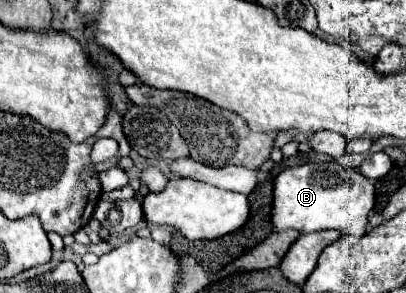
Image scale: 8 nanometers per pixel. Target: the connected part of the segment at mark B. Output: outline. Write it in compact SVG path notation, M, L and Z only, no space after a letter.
M305 163L281 171L273 189L273 227L275 231L295 229L299 233L335 229L343 235L363 237L367 233L369 213L375 205L375 187L357 169L329 163Z

